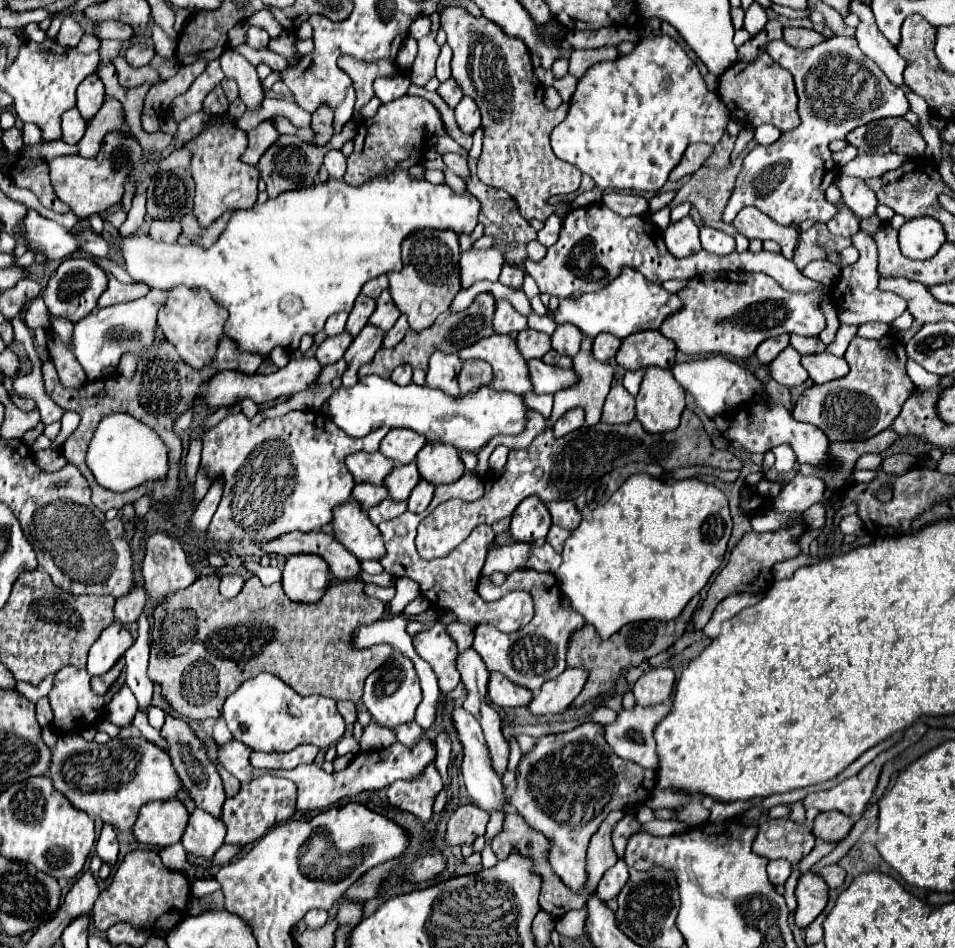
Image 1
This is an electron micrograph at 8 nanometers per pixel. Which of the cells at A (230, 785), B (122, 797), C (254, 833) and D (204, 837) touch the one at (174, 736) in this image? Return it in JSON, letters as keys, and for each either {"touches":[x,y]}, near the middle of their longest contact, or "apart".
{"A":{"touches":[221,781]},"B":{"touches":[175,770]},"C":{"touches":[222,807]},"D":{"touches":[210,814]}}

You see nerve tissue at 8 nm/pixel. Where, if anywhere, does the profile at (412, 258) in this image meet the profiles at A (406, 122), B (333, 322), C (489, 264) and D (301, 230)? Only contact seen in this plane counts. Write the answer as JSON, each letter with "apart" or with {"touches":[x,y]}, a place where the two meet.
{"A":"apart","B":"apart","C":{"touches":[459,271]},"D":{"touches":[412,235]}}

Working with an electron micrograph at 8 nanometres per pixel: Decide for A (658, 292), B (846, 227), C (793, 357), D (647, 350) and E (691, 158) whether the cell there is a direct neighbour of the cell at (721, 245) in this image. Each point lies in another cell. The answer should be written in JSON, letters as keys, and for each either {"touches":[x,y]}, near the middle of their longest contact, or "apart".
{"A":"apart","B":"apart","C":"apart","D":"apart","E":"apart"}

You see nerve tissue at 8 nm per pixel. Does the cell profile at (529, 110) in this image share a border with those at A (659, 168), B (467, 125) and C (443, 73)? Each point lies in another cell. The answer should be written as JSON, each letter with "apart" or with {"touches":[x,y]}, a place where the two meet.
{"A":{"touches":[552,147]},"B":{"touches":[476,106]},"C":{"touches":[449,58]}}

